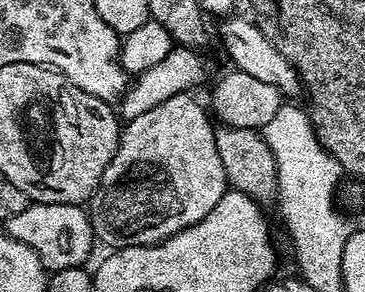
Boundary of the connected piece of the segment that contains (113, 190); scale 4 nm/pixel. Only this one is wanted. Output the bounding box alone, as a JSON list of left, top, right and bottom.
[88,93,228,250]

